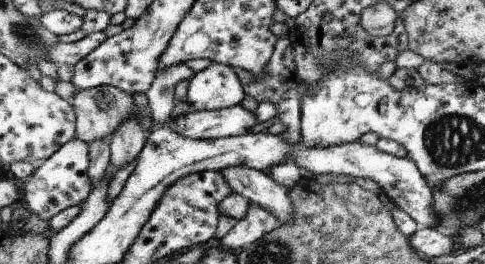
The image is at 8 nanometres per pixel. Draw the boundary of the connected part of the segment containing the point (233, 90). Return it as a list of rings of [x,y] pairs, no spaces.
[[[212,62],[188,79],[186,102],[195,111],[219,111],[239,105],[244,96],[231,66]]]

